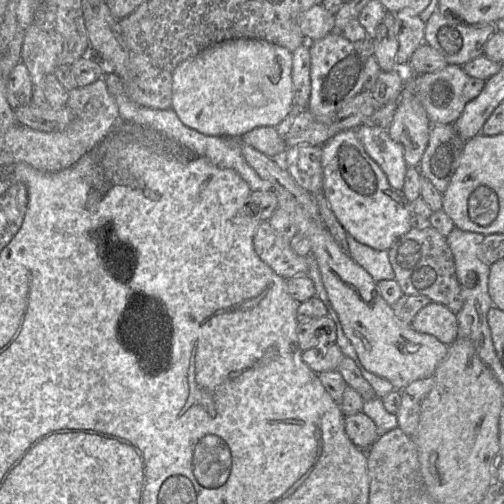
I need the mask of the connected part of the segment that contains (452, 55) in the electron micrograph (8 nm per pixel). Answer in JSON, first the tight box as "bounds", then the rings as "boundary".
{"bounds":[424,8,497,67],"boundary":[[[437,8],[426,22],[424,43],[437,50],[448,65],[462,67],[484,54],[485,44],[495,31],[497,30],[494,24],[469,25],[444,16]]]}

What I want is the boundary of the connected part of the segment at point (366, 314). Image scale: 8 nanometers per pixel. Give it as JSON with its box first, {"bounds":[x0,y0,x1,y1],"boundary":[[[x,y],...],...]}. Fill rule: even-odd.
{"bounds":[272,185,449,391],"boundary":[[[274,185],[272,190],[277,195],[278,207],[293,216],[298,232],[309,239],[311,253],[319,265],[329,301],[338,315],[345,336],[354,347],[364,368],[387,379],[397,391],[401,391],[416,380],[432,376],[437,365],[446,356],[449,345],[401,322],[395,316],[392,307],[381,296],[371,275],[340,249],[321,217],[311,217],[281,185]]]}

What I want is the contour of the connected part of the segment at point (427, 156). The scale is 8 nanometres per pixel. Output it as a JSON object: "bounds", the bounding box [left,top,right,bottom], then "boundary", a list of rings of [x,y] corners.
{"bounds":[418,124,464,194],"boundary":[[[430,124],[428,144],[418,169],[441,194],[449,185],[464,146],[453,124]]]}

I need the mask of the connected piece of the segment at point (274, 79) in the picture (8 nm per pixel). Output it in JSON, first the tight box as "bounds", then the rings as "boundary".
{"bounds":[172,39,293,138],"boundary":[[[261,39],[215,43],[173,71],[172,105],[186,126],[205,135],[239,138],[261,126],[275,127],[292,108],[293,53]]]}

